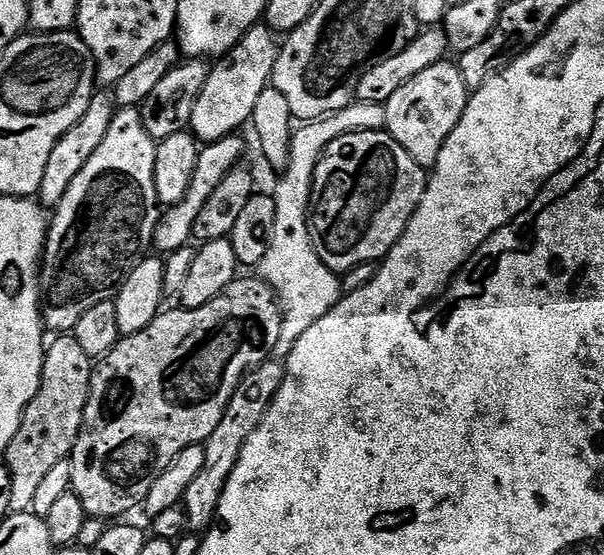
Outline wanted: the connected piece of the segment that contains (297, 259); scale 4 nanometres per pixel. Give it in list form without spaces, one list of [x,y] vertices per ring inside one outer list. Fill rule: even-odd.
[[[352,101],[348,107],[334,111],[324,119],[313,119],[302,124],[303,127],[291,137],[289,158],[283,176],[273,190],[276,217],[269,249],[257,268],[258,278],[271,286],[279,300],[279,311],[283,314],[281,337],[277,341],[273,355],[276,360],[285,361],[301,333],[312,325],[317,325],[329,309],[333,309],[341,298],[340,276],[323,264],[321,257],[313,249],[307,217],[311,206],[311,186],[313,173],[319,164],[323,151],[337,137],[351,131],[381,131],[387,126],[387,108],[381,103],[360,103]]]

